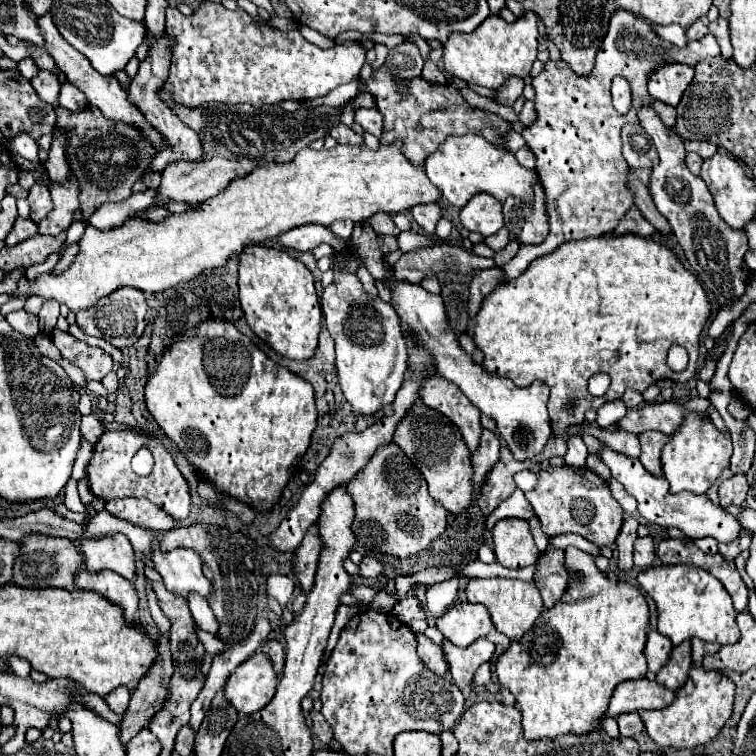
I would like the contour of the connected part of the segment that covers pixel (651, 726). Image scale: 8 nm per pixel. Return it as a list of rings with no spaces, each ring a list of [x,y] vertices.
[[[691,667],[689,679],[685,681],[683,687],[675,691],[675,699],[669,707],[659,711],[641,711],[639,715],[645,723],[645,731],[659,747],[691,749],[709,743],[725,725],[725,721],[731,717],[733,693],[735,693],[735,685],[723,673],[707,671],[703,667]]]

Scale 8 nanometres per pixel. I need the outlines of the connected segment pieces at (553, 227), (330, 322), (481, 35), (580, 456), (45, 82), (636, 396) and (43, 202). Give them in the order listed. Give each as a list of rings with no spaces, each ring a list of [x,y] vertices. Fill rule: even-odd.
[[[617,9],[589,75],[575,75],[563,59],[545,65],[531,83],[537,95],[537,119],[521,135],[537,159],[537,175],[547,195],[549,235],[539,245],[521,245],[519,253],[503,267],[507,281],[519,277],[533,259],[549,255],[565,241],[613,233],[619,219],[633,205],[631,193],[627,193],[625,187],[629,165],[621,155],[621,127],[625,123],[639,123],[637,109],[641,105],[651,105],[651,95],[647,93],[649,75],[669,63],[695,67],[699,61],[715,55],[719,55],[719,45],[711,33],[699,41],[689,41],[687,47],[679,49],[655,35],[651,23],[629,11]],[[615,75],[625,77],[633,89],[633,109],[627,115],[619,115],[611,109],[609,87]]]
[[[345,253],[331,255],[333,283],[329,283],[321,297],[325,327],[335,341],[339,385],[353,405],[363,415],[373,415],[395,401],[395,393],[403,385],[407,371],[407,345],[395,309],[379,297],[369,297],[355,273],[339,269],[337,263],[349,259]]]
[[[525,11],[515,23],[507,23],[499,15],[489,15],[487,21],[483,21],[479,29],[475,29],[475,33],[453,33],[447,39],[447,43],[443,45],[445,71],[467,83],[499,89],[499,85],[503,85],[503,81],[507,81],[511,75],[521,79],[529,75],[531,65],[537,57],[537,37],[537,15],[533,11]]]
[[[575,433],[567,439],[567,455],[565,455],[565,463],[569,467],[583,467],[587,459],[587,445],[583,443],[583,439]]]
[[[39,69],[39,73],[31,79],[31,85],[35,87],[35,91],[39,93],[39,97],[51,105],[57,105],[59,101],[59,81],[57,75],[47,71],[47,69]]]
[[[627,389],[627,391],[625,391],[623,401],[625,401],[627,409],[637,409],[637,407],[643,405],[643,397],[641,397],[641,393],[637,393],[637,391],[633,391],[633,389]]]
[[[35,185],[31,191],[29,191],[29,205],[31,205],[31,221],[39,223],[49,211],[51,211],[51,199],[49,199],[49,193],[47,193],[47,187],[43,185]]]

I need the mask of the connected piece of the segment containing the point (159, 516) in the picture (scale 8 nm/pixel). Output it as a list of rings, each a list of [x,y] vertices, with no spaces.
[[[113,499],[107,501],[105,509],[119,519],[151,531],[169,531],[177,525],[175,519],[171,519],[167,513],[161,513],[161,509],[147,499]]]

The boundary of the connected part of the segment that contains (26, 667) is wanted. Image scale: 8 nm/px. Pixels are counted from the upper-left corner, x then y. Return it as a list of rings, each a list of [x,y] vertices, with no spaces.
[[[11,657],[11,659],[9,659],[9,665],[11,665],[11,671],[17,673],[19,677],[29,677],[31,665],[29,665],[23,657]]]

